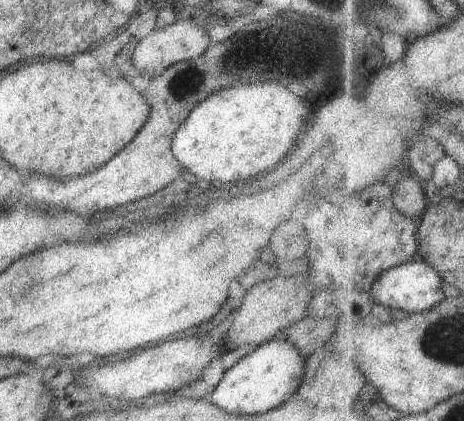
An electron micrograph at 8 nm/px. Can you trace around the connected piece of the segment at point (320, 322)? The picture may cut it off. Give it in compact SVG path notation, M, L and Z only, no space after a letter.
M305 314L297 322L297 325L283 330L286 339L296 346L296 349L302 354L303 358L311 354L317 347L332 341L336 322L340 318L333 315L327 319L313 317L311 314Z

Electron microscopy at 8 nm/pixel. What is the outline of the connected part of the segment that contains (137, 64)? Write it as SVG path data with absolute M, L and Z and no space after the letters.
M200 18L177 19L173 24L167 25L161 30L153 30L144 36L135 46L132 53L132 65L140 74L147 72L149 76L156 77L163 69L179 61L191 60L203 54L210 44Z

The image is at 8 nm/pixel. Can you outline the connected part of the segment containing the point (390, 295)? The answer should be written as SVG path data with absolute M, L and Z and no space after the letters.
M419 257L418 260L415 258L386 270L374 282L369 291L377 308L388 310L395 308L395 310L403 310L407 314L425 313L445 300L445 290L441 287L442 281L442 276L438 273L438 270Z

